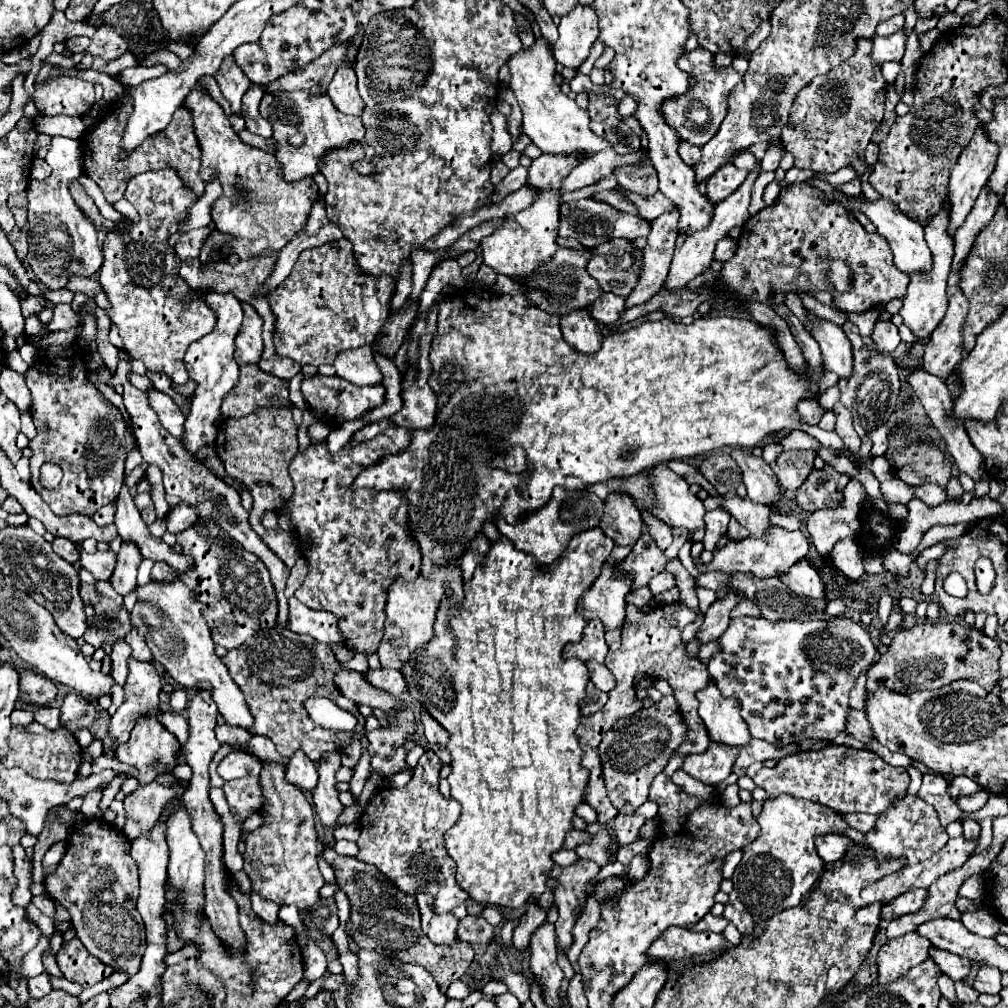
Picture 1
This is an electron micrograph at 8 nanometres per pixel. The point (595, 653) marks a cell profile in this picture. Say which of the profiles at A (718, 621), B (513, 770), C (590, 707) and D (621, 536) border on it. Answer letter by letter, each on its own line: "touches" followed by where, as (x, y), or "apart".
A: apart
B: touches (572, 643)
C: apart
D: apart

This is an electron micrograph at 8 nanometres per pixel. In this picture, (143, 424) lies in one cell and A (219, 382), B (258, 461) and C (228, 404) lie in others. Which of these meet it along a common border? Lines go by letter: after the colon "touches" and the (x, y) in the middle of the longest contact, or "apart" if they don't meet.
A: touches (187, 450)
B: touches (276, 553)
C: apart

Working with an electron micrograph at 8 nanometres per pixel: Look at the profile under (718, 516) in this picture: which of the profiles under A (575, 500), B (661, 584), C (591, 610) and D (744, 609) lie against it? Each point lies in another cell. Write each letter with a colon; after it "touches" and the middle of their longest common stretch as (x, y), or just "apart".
A: apart
B: apart
C: apart
D: apart

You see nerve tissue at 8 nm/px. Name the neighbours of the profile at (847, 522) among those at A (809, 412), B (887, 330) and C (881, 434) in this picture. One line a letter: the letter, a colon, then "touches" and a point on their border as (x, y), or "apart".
A: apart
B: apart
C: apart

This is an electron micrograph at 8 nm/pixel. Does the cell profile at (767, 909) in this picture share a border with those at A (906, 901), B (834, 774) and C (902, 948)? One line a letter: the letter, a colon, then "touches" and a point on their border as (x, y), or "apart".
A: apart
B: touches (809, 801)
C: apart

